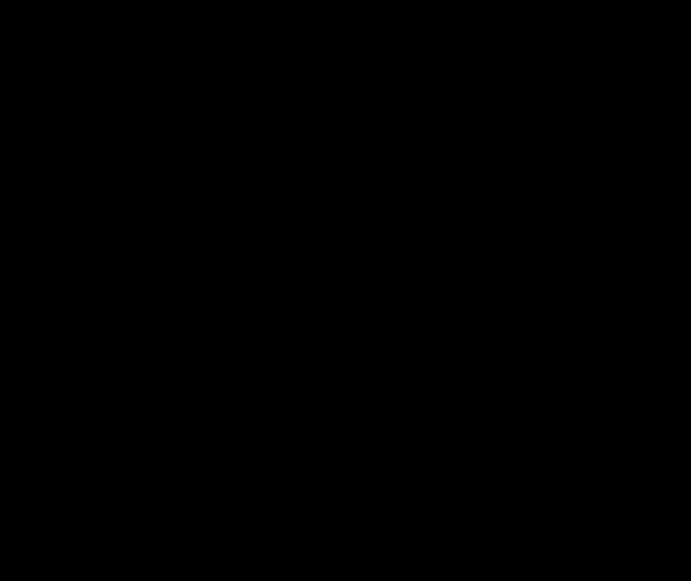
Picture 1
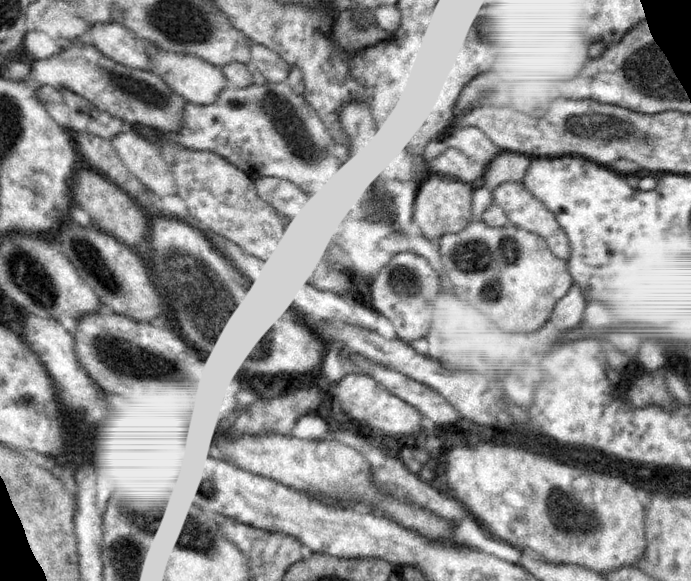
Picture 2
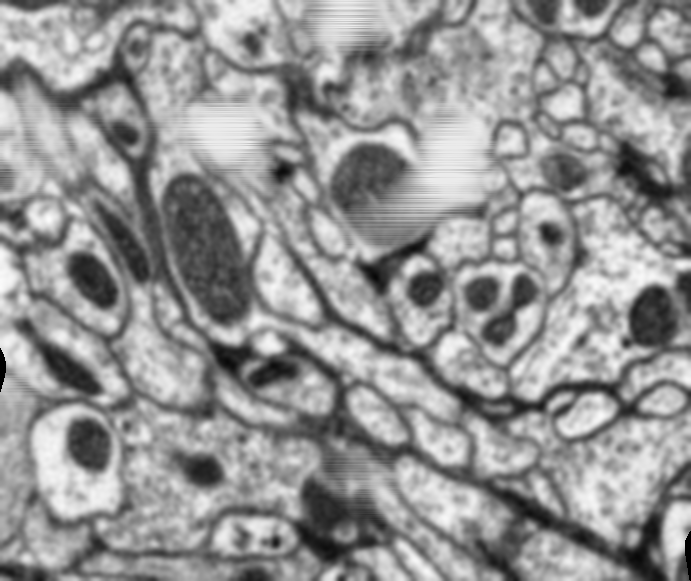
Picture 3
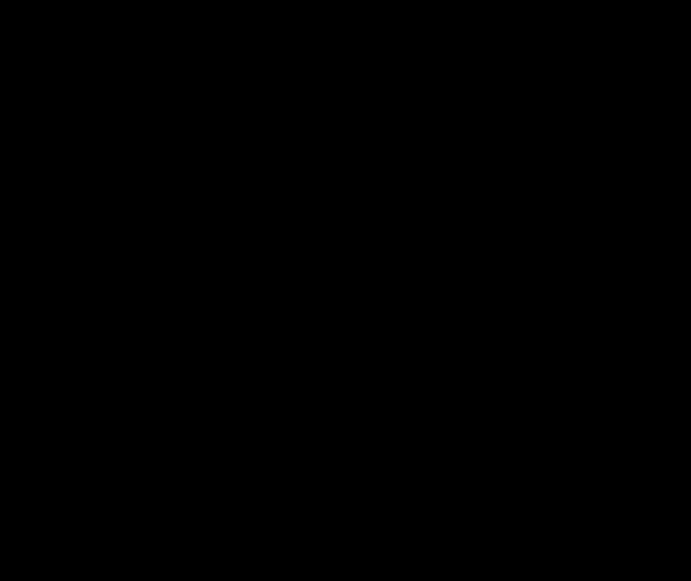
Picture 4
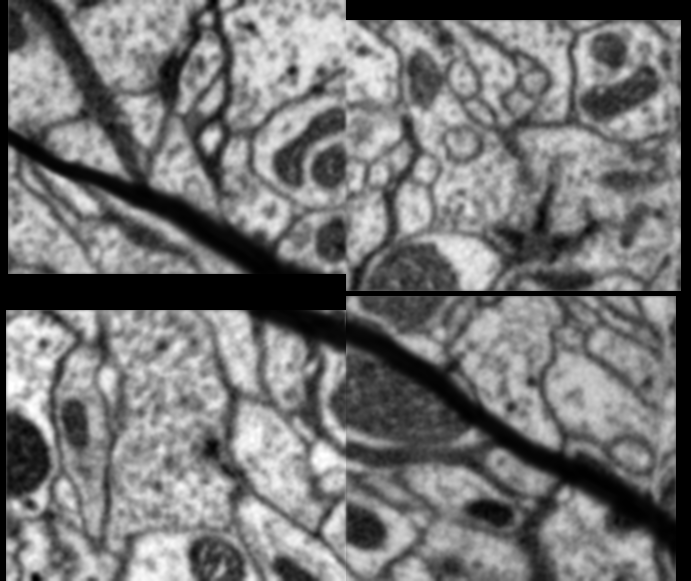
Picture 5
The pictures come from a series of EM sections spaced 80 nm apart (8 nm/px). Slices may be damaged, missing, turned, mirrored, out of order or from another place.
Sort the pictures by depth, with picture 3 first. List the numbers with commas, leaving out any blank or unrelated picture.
3, 5, 2

